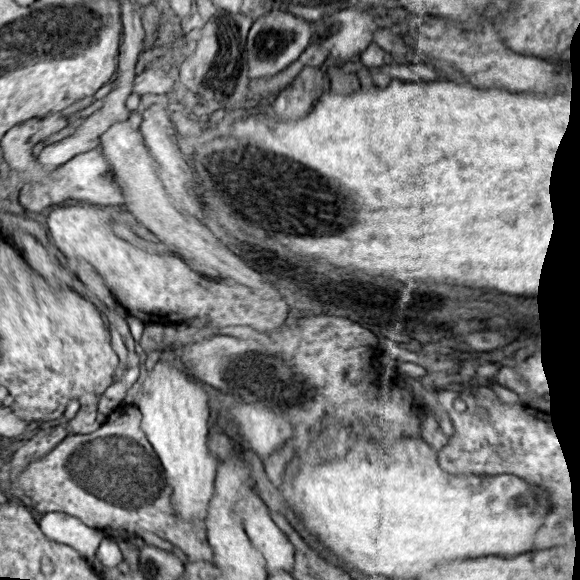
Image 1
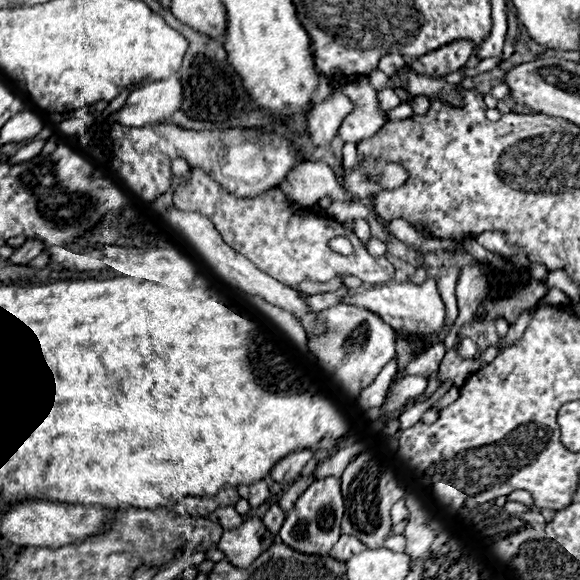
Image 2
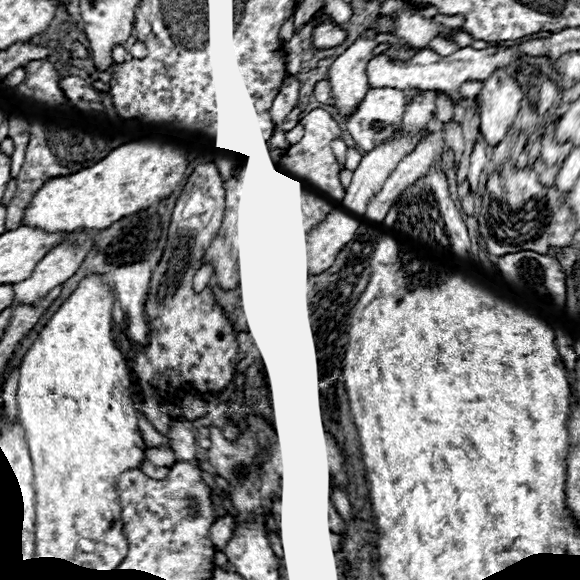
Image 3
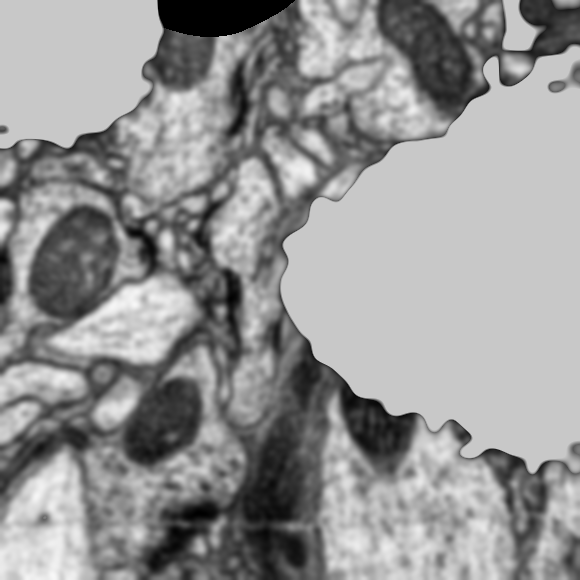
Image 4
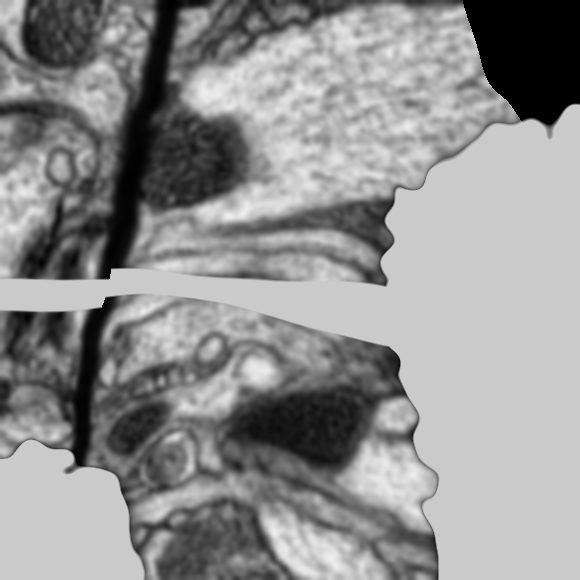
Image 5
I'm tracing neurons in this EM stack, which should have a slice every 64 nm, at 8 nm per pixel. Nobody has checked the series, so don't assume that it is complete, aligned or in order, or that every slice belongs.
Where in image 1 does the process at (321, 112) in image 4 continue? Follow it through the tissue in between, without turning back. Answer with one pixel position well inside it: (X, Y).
(17, 138)

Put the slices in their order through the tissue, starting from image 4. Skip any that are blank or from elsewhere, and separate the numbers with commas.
4, 1, 3, 2, 5

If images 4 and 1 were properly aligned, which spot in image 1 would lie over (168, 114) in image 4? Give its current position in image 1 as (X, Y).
(36, 362)

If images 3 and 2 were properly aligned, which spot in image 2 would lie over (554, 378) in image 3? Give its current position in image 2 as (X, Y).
(155, 490)

